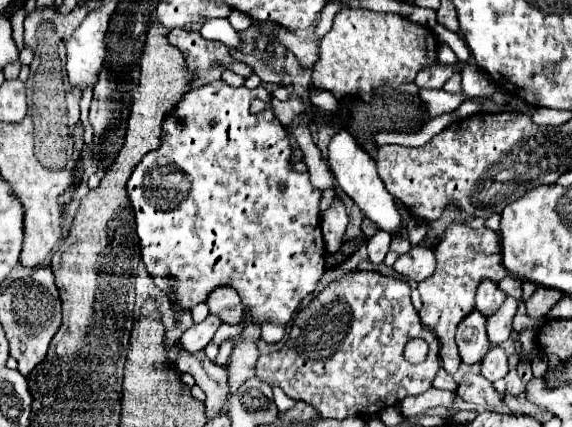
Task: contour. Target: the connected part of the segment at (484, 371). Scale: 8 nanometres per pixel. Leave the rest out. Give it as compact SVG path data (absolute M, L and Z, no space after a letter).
M493 346L481 360L481 376L495 382L507 374L507 354L501 346Z

